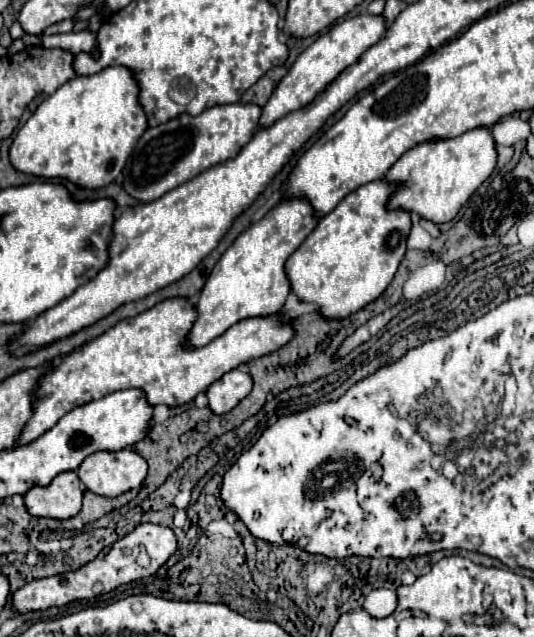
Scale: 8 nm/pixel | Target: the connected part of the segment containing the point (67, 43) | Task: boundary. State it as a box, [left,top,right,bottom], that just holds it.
[42,30,98,58]

